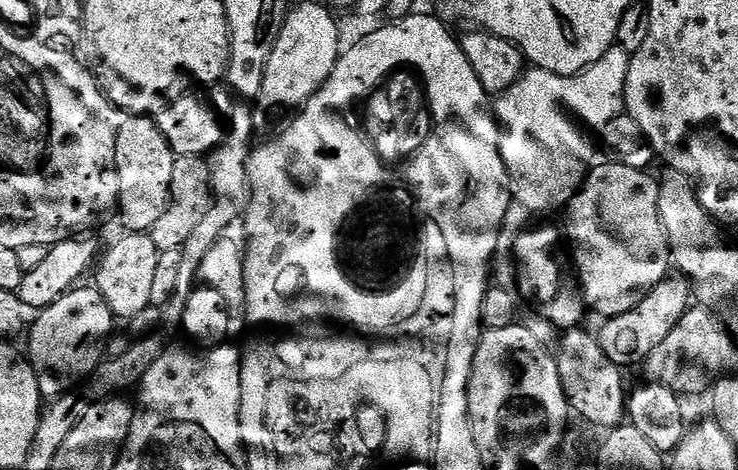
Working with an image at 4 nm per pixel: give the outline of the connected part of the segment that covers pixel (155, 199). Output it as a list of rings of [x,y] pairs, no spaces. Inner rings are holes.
[[[132,114],[121,119],[116,139],[116,169],[120,179],[118,213],[125,233],[148,232],[169,203],[177,155],[172,151],[155,119]]]

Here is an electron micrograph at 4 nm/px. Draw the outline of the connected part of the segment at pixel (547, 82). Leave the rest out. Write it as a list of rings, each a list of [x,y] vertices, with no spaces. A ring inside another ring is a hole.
[[[613,46],[598,58],[584,72],[577,76],[559,76],[541,68],[532,66],[525,71],[514,86],[499,93],[494,100],[494,115],[500,125],[500,153],[508,167],[510,181],[510,199],[504,227],[500,230],[501,253],[513,251],[516,238],[529,227],[531,216],[539,212],[552,212],[555,208],[563,209],[572,196],[584,183],[589,172],[597,163],[596,144],[591,132],[599,133],[609,122],[625,111],[624,83],[628,73],[630,53],[619,46]]]

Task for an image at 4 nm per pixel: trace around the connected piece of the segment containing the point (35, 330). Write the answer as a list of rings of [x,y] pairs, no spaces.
[[[74,287],[58,302],[39,309],[36,321],[31,321],[26,356],[38,378],[41,397],[55,398],[75,389],[75,384],[87,381],[105,359],[105,343],[114,332],[114,317],[98,289],[84,287]]]

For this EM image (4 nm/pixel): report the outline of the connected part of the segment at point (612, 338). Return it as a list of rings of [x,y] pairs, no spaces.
[[[665,276],[664,280],[658,282],[658,286],[654,286],[633,308],[626,310],[626,314],[609,316],[601,323],[604,325],[601,326],[600,332],[598,331],[598,339],[602,350],[606,352],[610,361],[619,366],[643,365],[644,359],[666,339],[666,334],[670,334],[670,330],[674,330],[674,326],[678,326],[680,319],[688,313],[693,300],[692,285],[685,276]]]

